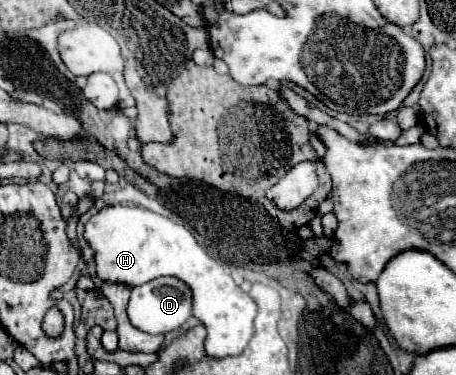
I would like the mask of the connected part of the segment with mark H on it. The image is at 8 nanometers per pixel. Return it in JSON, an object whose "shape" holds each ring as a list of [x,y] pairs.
{"shape":[[[108,205],[100,209],[86,223],[84,237],[96,251],[98,277],[104,281],[120,281],[126,283],[128,287],[142,285],[162,275],[170,275],[184,281],[192,291],[192,315],[206,327],[204,347],[210,357],[226,357],[226,355],[238,357],[244,353],[248,341],[254,335],[254,319],[258,315],[258,305],[250,297],[250,291],[244,293],[234,283],[231,270],[235,268],[243,270],[244,279],[248,279],[252,285],[254,283],[268,285],[276,289],[280,295],[282,283],[273,277],[268,277],[266,267],[268,265],[291,267],[284,264],[285,261],[250,265],[250,267],[224,263],[220,259],[210,257],[184,225],[178,225],[164,215],[134,205]]]}

